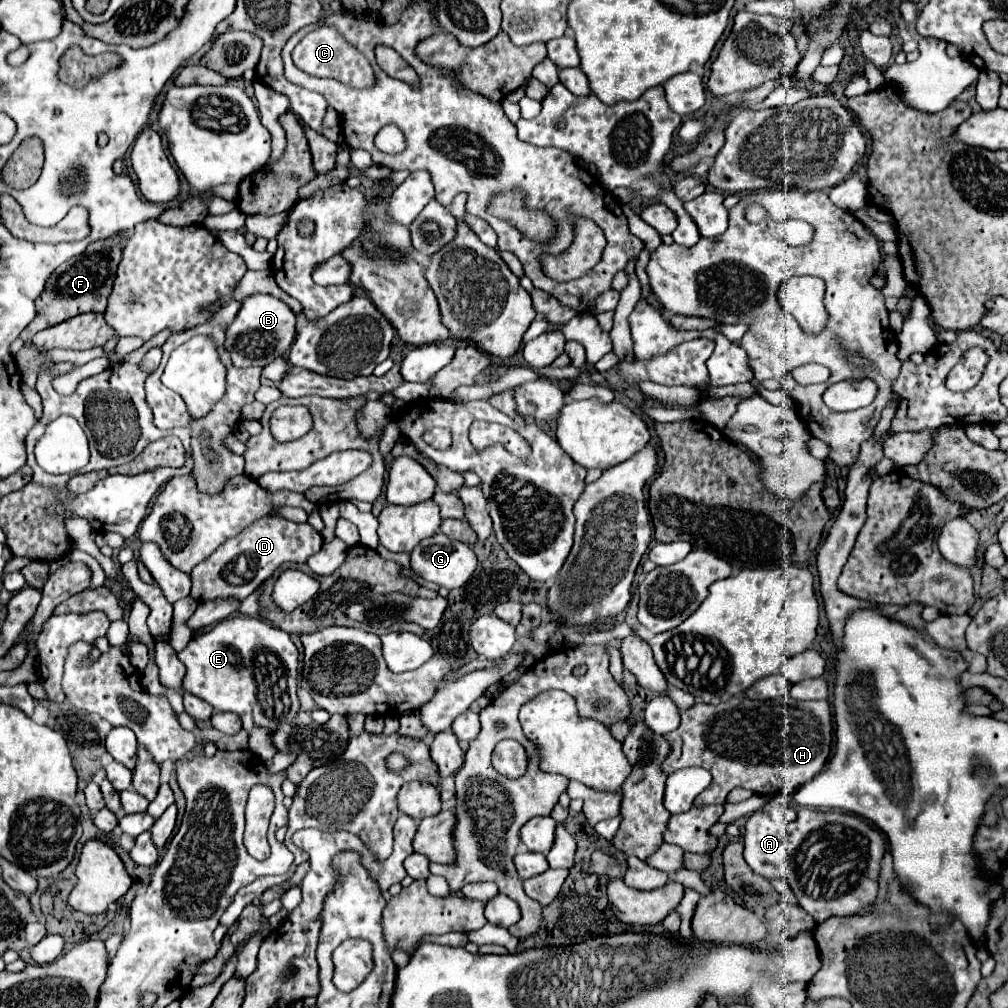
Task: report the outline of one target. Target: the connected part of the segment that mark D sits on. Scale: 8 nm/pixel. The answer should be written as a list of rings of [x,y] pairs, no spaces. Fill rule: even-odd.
[[[260,517],[260,521],[254,521],[248,529],[238,533],[236,537],[230,537],[220,545],[206,561],[198,563],[192,573],[192,591],[190,595],[196,601],[212,601],[212,599],[228,599],[238,597],[240,601],[246,599],[254,589],[258,589],[260,583],[264,583],[282,563],[306,563],[310,555],[318,553],[324,539],[310,523],[292,523],[282,517]],[[244,555],[246,569],[238,569],[236,561]]]

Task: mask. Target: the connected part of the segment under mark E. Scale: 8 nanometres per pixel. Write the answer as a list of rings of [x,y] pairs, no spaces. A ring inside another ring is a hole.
[[[230,617],[212,625],[208,631],[194,635],[178,653],[178,659],[186,665],[184,691],[208,701],[216,711],[238,713],[244,729],[250,733],[250,751],[262,761],[272,759],[276,751],[268,743],[270,733],[280,719],[290,723],[300,709],[296,697],[298,649],[290,635],[258,617]],[[286,693],[290,697],[288,715]]]

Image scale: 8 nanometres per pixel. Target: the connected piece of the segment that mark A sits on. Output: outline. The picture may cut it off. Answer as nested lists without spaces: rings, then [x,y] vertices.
[[[800,809],[798,819],[792,823],[778,823],[766,811],[756,811],[746,821],[744,833],[744,859],[754,873],[768,879],[784,879],[794,891],[800,907],[808,911],[818,923],[828,917],[852,917],[874,911],[878,899],[880,861],[888,849],[888,839],[866,819],[844,811],[818,811]]]

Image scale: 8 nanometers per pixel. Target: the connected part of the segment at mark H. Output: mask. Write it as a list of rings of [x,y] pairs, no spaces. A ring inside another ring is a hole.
[[[790,695],[780,697],[776,701],[750,701],[748,697],[730,697],[728,701],[722,701],[718,705],[696,703],[690,709],[680,711],[680,727],[676,729],[676,733],[682,739],[682,753],[679,742],[670,741],[668,735],[665,735],[671,750],[666,761],[662,763],[664,773],[670,775],[676,769],[684,767],[702,767],[712,773],[712,783],[696,797],[696,805],[724,803],[726,795],[734,787],[744,787],[758,795],[772,795],[778,793],[778,789],[784,795],[792,795],[800,785],[816,777],[830,757],[832,713],[828,701],[796,701]]]

